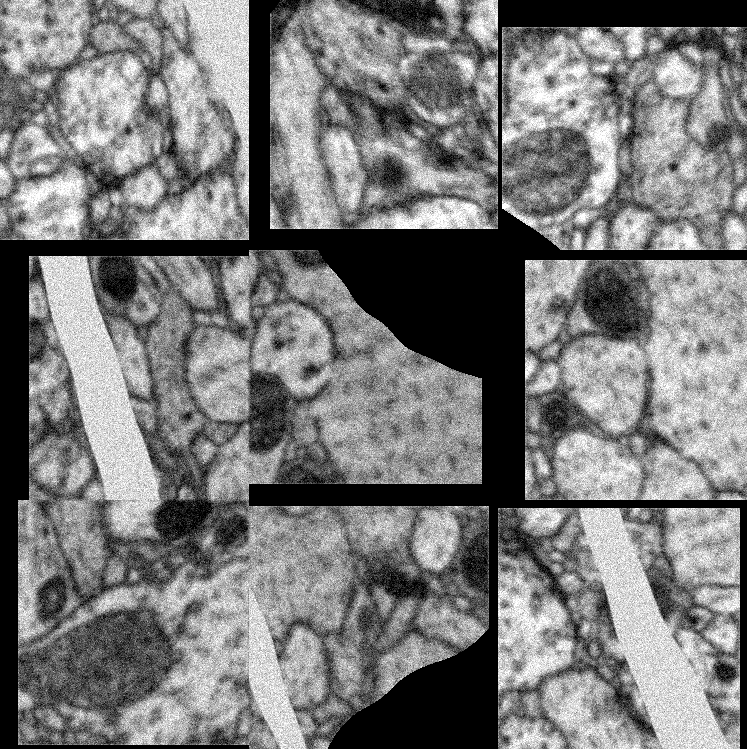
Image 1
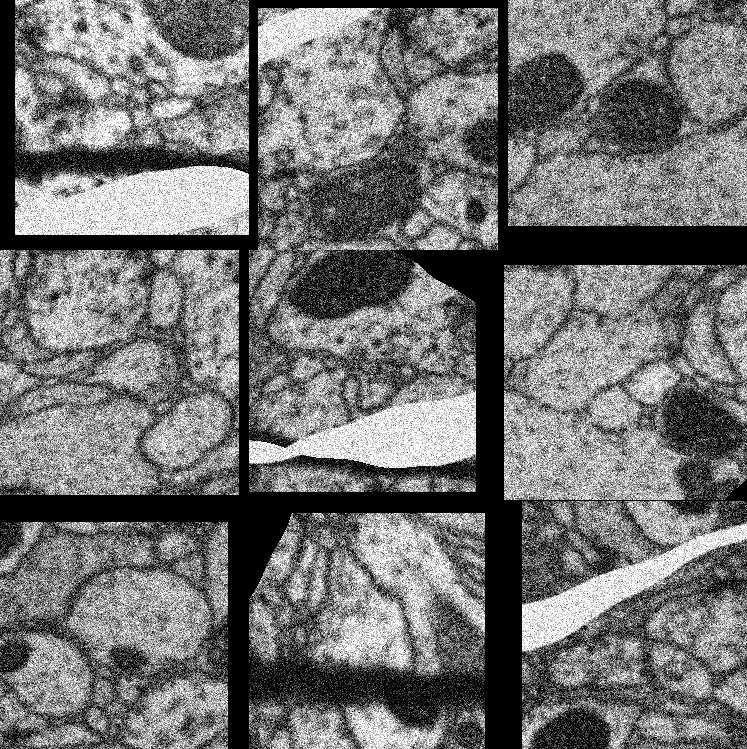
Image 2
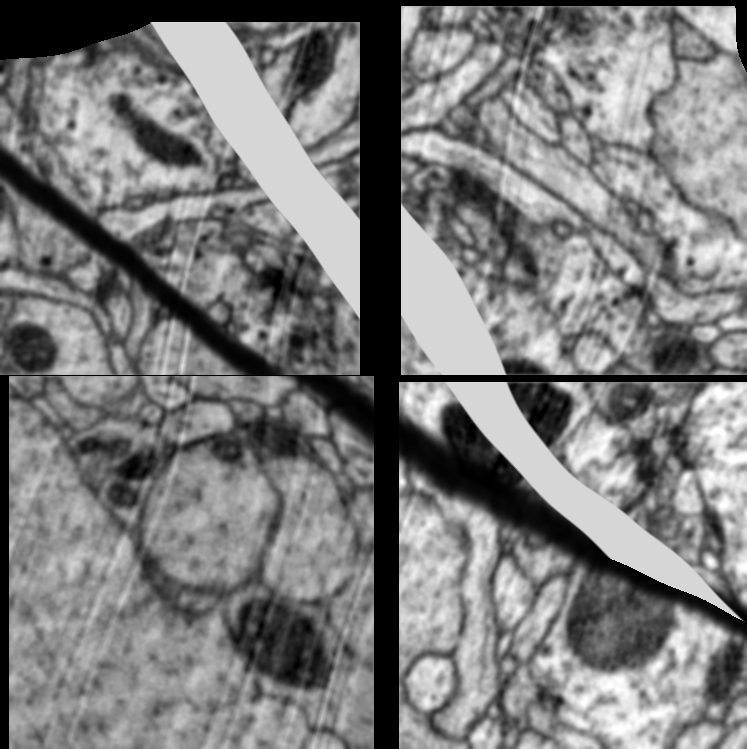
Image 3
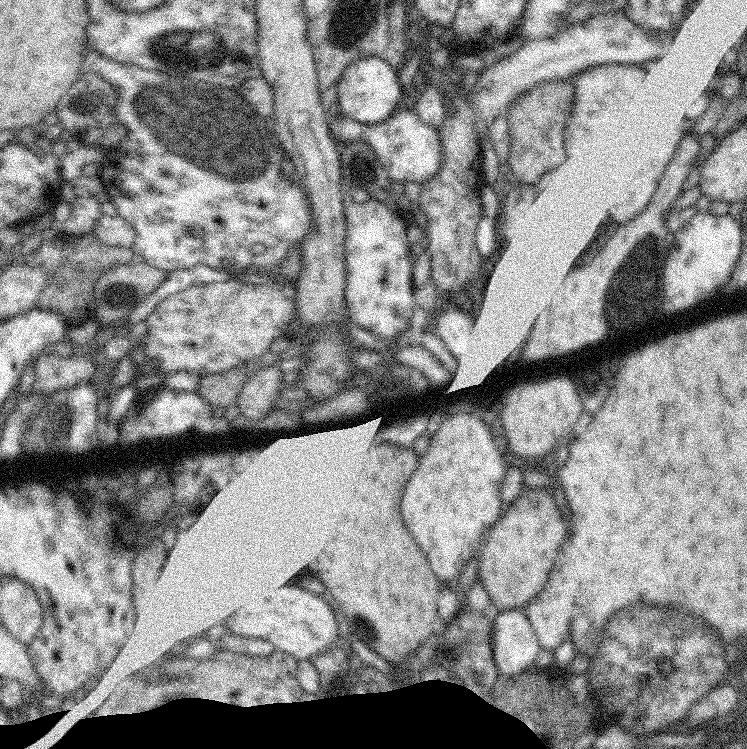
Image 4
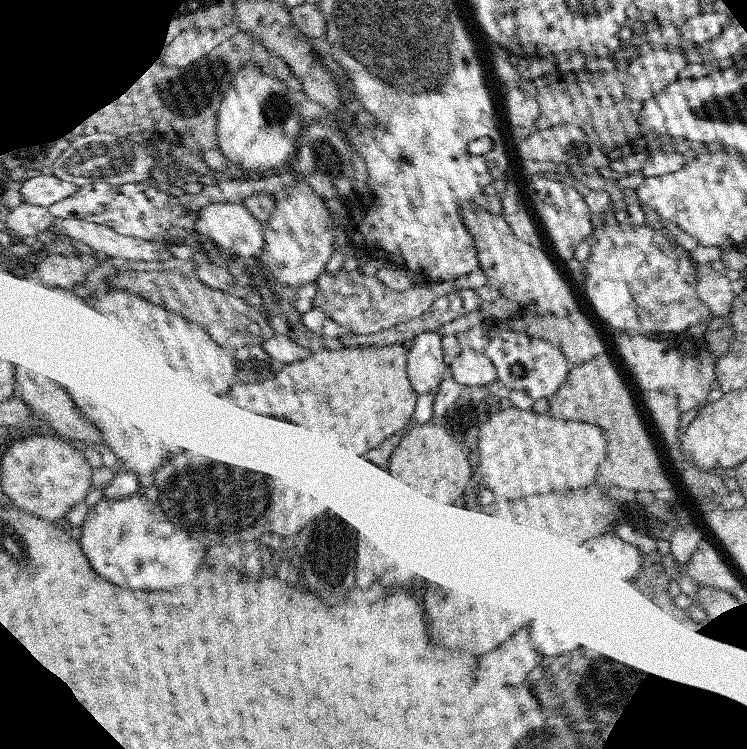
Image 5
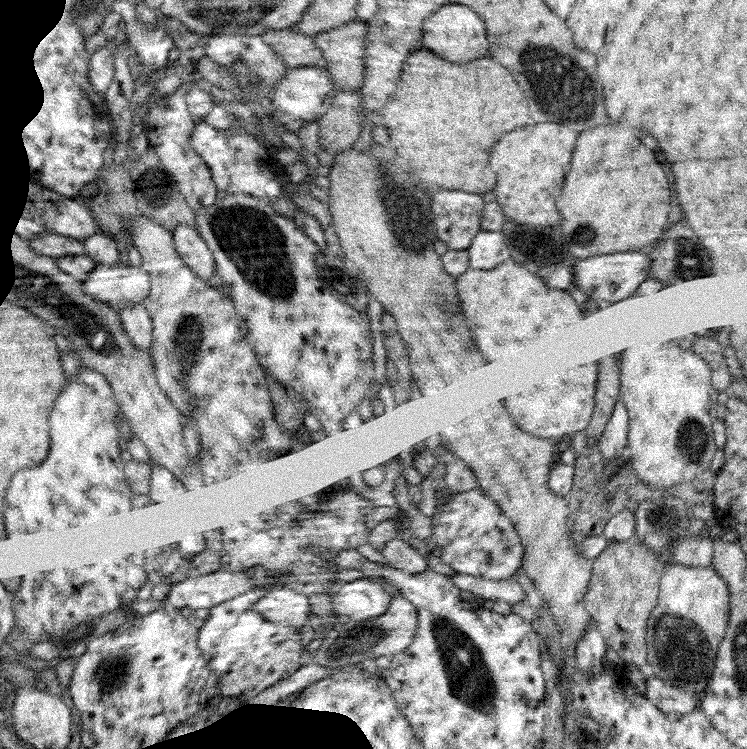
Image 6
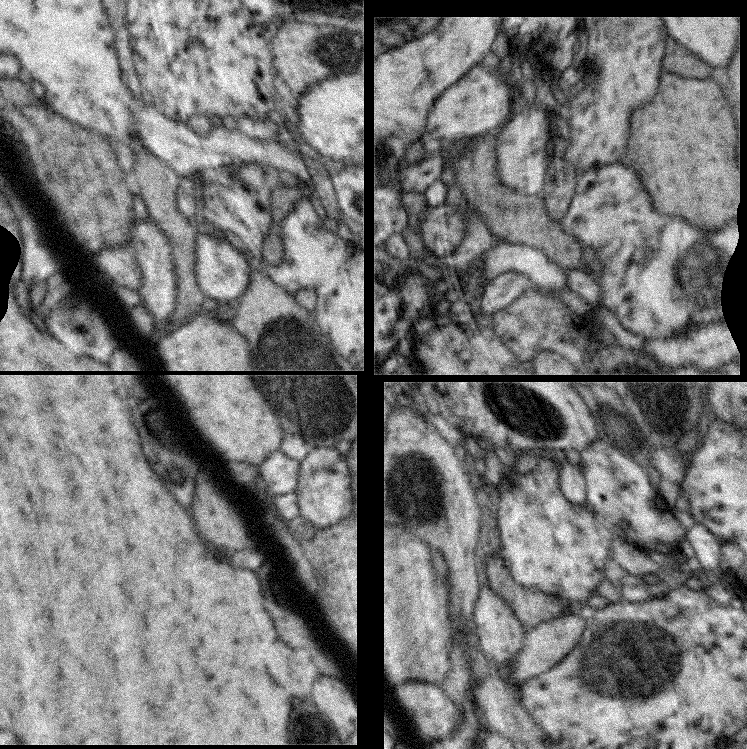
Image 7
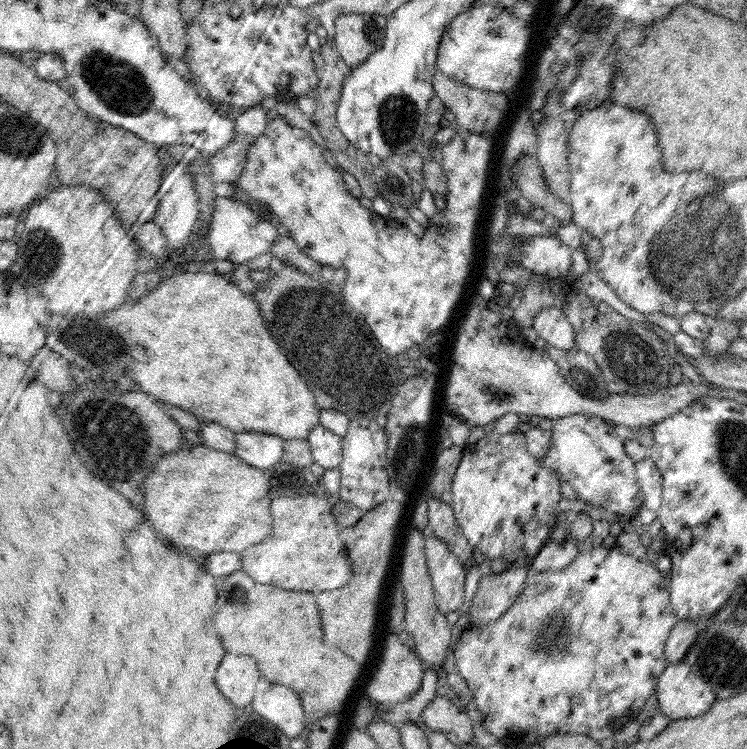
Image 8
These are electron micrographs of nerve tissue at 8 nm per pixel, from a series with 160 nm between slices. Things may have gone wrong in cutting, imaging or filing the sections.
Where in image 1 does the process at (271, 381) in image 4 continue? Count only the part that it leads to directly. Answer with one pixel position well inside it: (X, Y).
(144, 31)

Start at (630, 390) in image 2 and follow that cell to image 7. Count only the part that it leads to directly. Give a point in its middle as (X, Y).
(335, 699)

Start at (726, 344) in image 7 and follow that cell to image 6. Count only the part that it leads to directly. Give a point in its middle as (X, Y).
(116, 285)

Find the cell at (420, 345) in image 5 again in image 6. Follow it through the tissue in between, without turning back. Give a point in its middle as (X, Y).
(609, 277)

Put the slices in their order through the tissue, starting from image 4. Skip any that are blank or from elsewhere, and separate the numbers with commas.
4, 5, 1, 2, 8, 7, 3, 6

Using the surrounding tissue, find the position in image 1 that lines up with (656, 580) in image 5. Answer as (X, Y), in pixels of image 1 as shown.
(457, 577)

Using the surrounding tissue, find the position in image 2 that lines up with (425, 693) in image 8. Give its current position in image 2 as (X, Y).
(220, 401)

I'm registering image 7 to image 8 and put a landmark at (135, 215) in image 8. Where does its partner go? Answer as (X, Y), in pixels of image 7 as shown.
(116, 253)

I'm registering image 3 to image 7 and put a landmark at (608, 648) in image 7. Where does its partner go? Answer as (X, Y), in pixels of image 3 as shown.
(602, 592)

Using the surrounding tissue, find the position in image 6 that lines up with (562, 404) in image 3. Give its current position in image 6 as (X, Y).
(221, 227)

